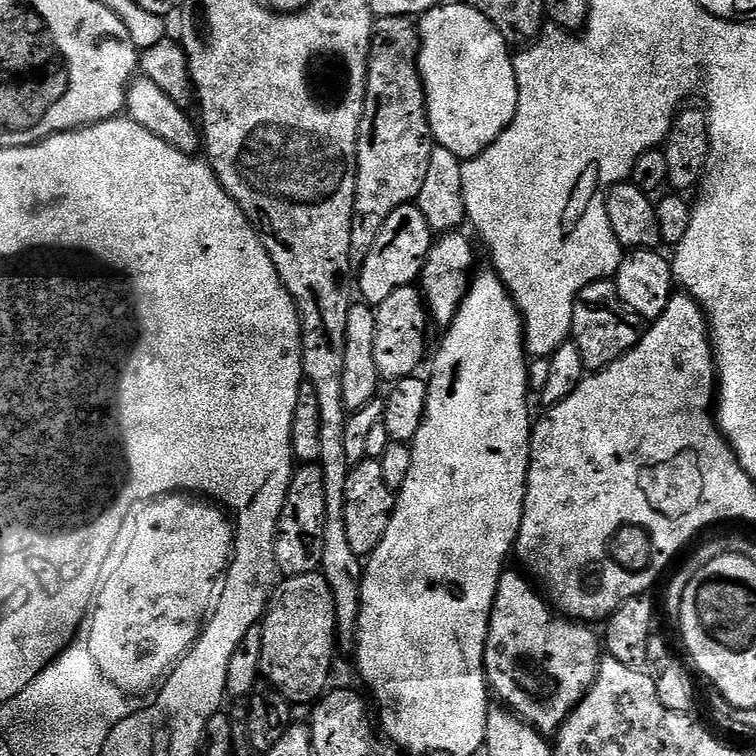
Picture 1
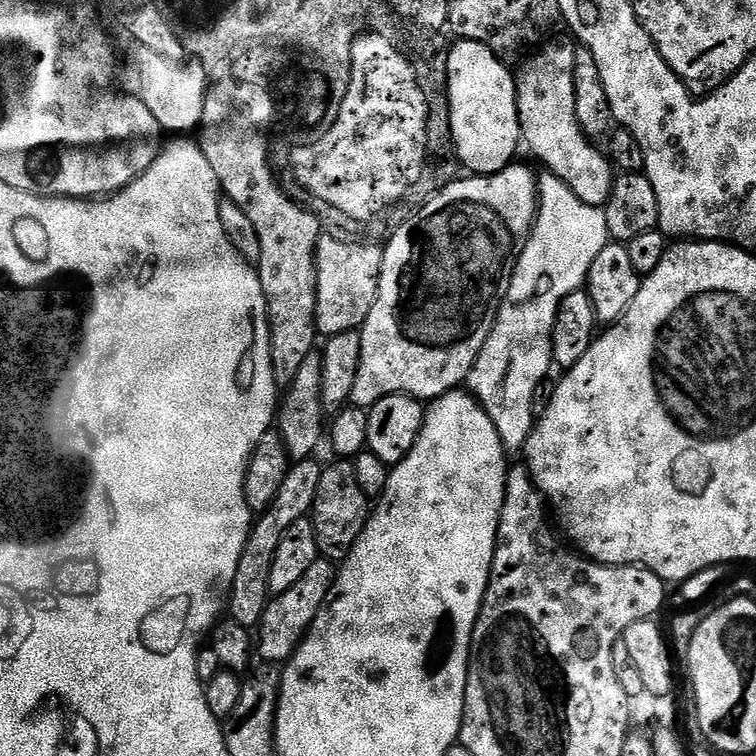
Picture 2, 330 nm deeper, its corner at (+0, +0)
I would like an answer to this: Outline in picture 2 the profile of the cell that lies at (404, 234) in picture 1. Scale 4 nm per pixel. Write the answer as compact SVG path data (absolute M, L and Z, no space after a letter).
M321 235L316 244L316 330L321 337L363 328L378 294L383 257L379 243L347 244Z

